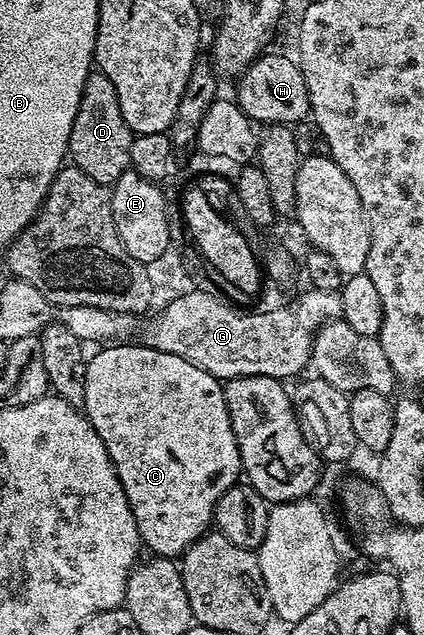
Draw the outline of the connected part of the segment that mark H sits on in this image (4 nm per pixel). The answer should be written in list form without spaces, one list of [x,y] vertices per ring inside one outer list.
[[[264,53],[251,63],[250,70],[238,79],[239,98],[237,105],[248,116],[259,113],[264,124],[293,124],[310,115],[309,92],[305,88],[305,76],[294,57],[286,58],[283,54]]]

